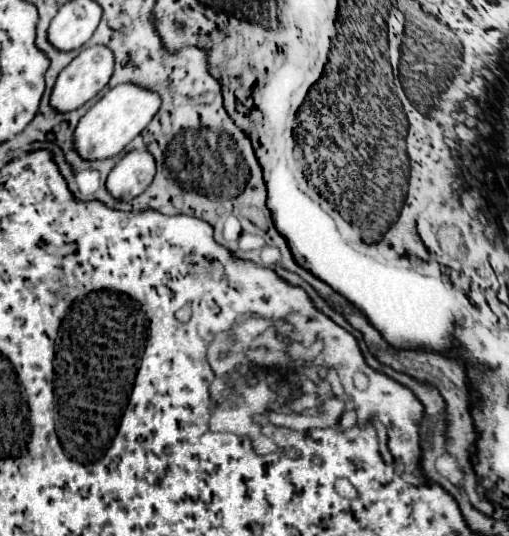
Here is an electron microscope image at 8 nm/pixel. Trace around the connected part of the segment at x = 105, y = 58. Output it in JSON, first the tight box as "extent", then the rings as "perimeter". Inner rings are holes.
{"extent":[51,45,115,113],"perimeter":[[[95,45],[79,51],[79,55],[59,73],[51,95],[51,105],[61,113],[79,109],[83,103],[93,99],[109,83],[113,75],[113,67],[115,67],[115,55],[105,45]]]}

